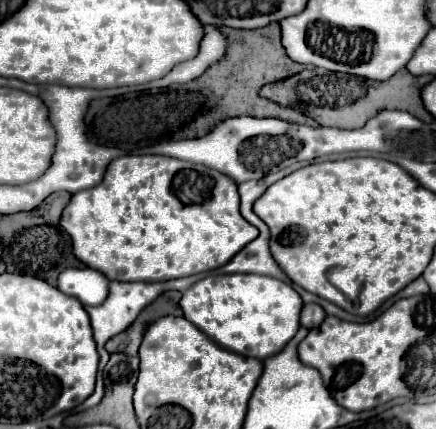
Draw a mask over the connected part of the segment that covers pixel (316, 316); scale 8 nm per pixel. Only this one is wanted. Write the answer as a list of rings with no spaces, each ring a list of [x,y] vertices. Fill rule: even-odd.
[[[308,303],[308,305],[302,307],[300,325],[306,327],[306,329],[312,329],[312,327],[320,325],[320,323],[324,321],[324,317],[326,317],[326,313],[324,313],[324,309],[322,309],[320,305],[316,305],[316,303]]]

